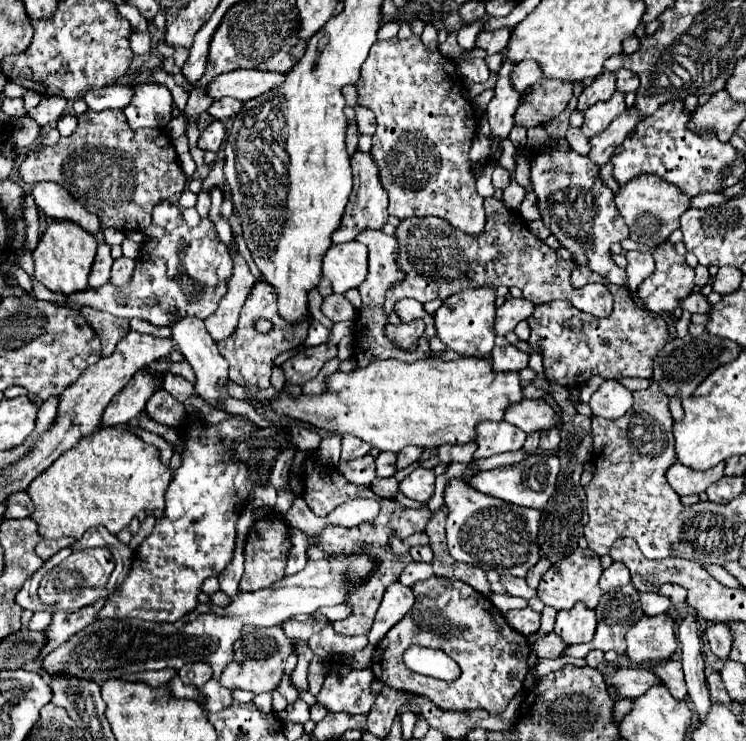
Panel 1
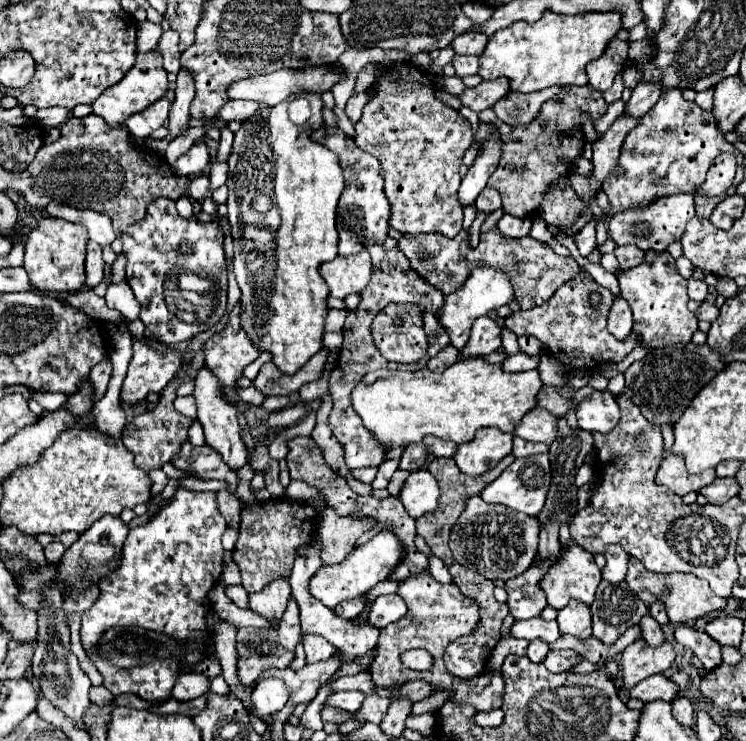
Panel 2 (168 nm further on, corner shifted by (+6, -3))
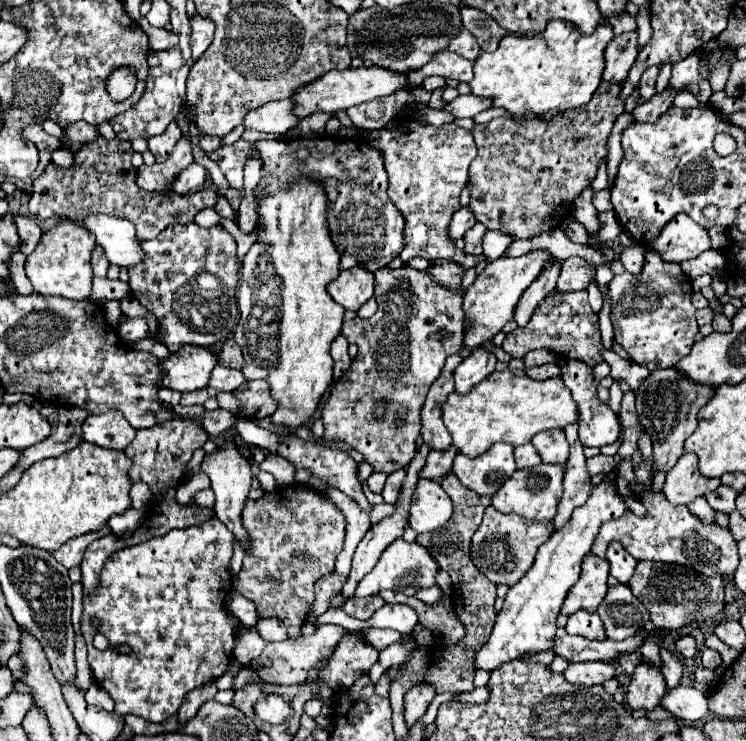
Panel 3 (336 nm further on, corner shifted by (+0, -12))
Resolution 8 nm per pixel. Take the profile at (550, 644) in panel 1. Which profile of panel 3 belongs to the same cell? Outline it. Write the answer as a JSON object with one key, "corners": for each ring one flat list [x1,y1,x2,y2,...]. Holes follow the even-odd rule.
{"corners":[[572,662,564,670,564,678,572,684,596,686,616,676,616,668,610,662]]}

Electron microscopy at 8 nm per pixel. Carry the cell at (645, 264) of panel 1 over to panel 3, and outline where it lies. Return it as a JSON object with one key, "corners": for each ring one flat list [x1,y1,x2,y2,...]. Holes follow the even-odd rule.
{"corners":[[632,244,632,246,624,246,624,250,620,254,620,260,622,260,624,268,634,274,634,272,642,270,642,266,644,266,644,254,646,254,644,246]]}

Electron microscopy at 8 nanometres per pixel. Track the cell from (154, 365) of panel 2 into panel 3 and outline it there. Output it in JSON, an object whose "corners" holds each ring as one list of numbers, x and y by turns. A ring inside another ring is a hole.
{"corners":[[186,344,168,360,160,360,160,364,166,370,166,378,162,382,164,388,192,392,208,386,212,368,218,364,218,354,212,348]]}

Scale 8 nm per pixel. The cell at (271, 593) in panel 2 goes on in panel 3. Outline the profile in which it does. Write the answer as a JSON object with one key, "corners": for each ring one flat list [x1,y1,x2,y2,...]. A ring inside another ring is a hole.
{"corners":[[262,618,256,624,258,634,264,638,264,642,282,642,288,638,286,626,282,626,282,620,278,618]]}

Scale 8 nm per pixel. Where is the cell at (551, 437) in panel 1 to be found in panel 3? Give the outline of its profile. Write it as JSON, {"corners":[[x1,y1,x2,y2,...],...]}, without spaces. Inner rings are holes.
{"corners":[[524,444,522,448,514,448,514,460,518,468,532,468,540,464,540,456,532,444]]}

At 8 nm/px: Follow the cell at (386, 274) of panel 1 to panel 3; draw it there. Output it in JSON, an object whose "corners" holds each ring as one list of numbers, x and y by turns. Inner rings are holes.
{"corners":[[404,266,400,270,380,268,374,272,376,286,374,298,378,300,378,312,370,318,346,320,342,334,348,342,358,346,358,356,354,358,350,370,334,384,330,398,322,408,324,438,326,440,344,440,354,450,364,454,366,462,372,464,376,472,392,474,400,468,406,468,416,454,416,440,420,436,420,410,426,398,430,384,438,378,444,368,444,362,450,354,456,354,462,346,462,294,450,288,442,288,436,280,430,280,428,272,416,270,416,276,410,278,410,270],[386,400,388,416,374,420,374,404]]}

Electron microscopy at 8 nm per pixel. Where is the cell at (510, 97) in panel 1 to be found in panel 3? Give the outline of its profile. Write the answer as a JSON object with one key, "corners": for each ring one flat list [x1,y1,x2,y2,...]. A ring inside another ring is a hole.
{"corners":[[460,208,460,210,452,216,452,220,450,220,450,228,448,228,450,240,462,238,462,236,466,234,466,230,472,228,474,224,476,224,476,218,472,216,470,208]]}

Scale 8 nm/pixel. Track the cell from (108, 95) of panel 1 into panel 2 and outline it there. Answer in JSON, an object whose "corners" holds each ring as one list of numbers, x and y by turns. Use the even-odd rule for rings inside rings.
{"corners":[[158,51,142,53,136,57,136,65,132,67,132,71,128,71,128,75,124,75,124,79,116,83,116,87,108,87,108,91,104,91,104,95,100,95,96,103,92,103,92,109,94,115,100,115,108,125,118,127,124,125,126,117,130,117,132,113,138,113,148,105,152,105,154,101,162,99,166,89,168,89,168,79,166,79,166,69,162,67,160,53]]}

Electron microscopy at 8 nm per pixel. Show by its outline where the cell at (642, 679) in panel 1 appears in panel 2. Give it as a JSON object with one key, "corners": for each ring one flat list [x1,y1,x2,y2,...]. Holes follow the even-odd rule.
{"corners":[[650,675,648,679,642,679,636,687,626,689,628,699,642,699,644,703,662,699,662,701,672,701,676,695,678,687,664,675]]}

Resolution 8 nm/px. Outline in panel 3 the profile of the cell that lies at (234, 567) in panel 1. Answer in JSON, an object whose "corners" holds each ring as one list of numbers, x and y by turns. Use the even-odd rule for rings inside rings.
{"corners":[[234,594,234,596,230,598,230,602,228,602,228,608,230,608,230,612,232,612,236,618,240,618,240,620,242,620,246,626,250,626,250,628,254,628,254,624,258,622,254,604,252,604,250,600,246,600,244,596]]}

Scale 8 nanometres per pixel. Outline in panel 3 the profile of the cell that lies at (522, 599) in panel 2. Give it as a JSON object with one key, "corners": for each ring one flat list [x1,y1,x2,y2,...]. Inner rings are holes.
{"corners":[[610,480,600,482,592,488,586,504,578,506,572,512,572,518,568,524,564,524,560,530,552,534,548,542,544,542,538,548,536,562,526,572,526,576,508,590,504,608,496,616,496,624,492,628,492,634,488,642,478,650,478,656,474,660,476,670,496,670,506,662,524,658,526,654,536,654,544,650,552,650,554,646,554,634,556,634,556,616,562,608,562,602,568,594,568,590,578,582,582,558,590,554,592,542,598,536,598,530,604,522,620,518,628,506,620,498,616,484]]}

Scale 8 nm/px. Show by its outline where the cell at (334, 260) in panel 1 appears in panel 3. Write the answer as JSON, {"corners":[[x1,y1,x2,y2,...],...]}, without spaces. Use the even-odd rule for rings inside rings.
{"corners":[[364,268,342,270,328,286,328,294,346,310,358,310,374,294,374,274]]}

